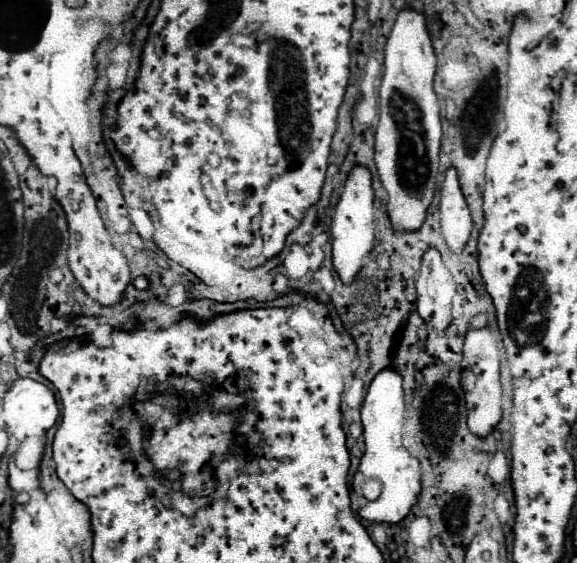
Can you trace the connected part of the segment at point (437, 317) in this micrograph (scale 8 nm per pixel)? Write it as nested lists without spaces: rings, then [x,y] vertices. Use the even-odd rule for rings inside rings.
[[[428,249],[422,259],[416,291],[418,315],[424,323],[438,331],[446,331],[452,323],[452,297],[456,295],[456,285],[436,249]]]

